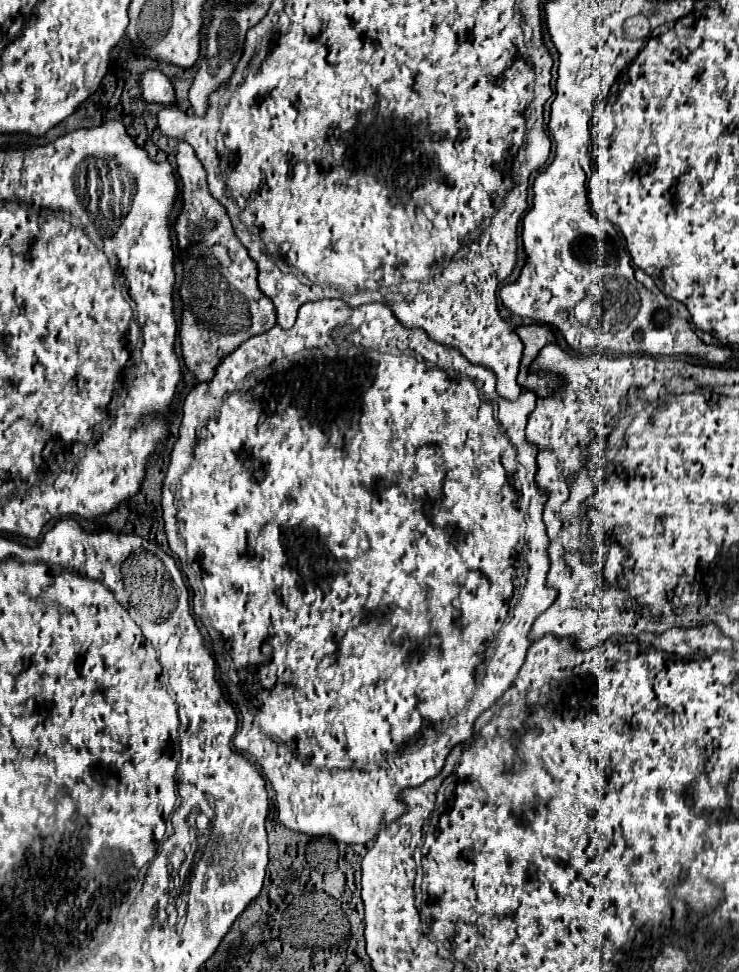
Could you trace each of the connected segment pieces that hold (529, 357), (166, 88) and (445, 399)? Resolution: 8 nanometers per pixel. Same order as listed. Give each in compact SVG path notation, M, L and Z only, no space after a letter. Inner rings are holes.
M519 326L515 328L515 334L521 338L523 346L525 346L525 352L523 352L523 358L525 358L525 366L529 366L535 356L539 354L539 346L547 346L551 342L555 342L555 336L553 332L547 328L547 326Z
M149 70L141 78L141 88L143 88L143 98L151 104L163 104L163 106L173 106L175 100L175 88L173 84L157 70Z
M321 300L321 302L307 302L307 304L303 304L303 306L301 306L301 308L299 308L299 316L297 316L297 322L295 322L295 326L293 326L293 328L289 328L289 330L283 330L283 328L281 328L281 326L279 326L279 324L275 324L275 326L273 326L273 328L271 328L271 330L269 330L269 332L263 332L263 334L257 334L257 336L253 336L253 338L249 338L249 340L245 340L245 342L243 342L243 344L241 344L241 346L239 346L239 348L237 348L237 350L233 350L233 352L231 352L231 354L227 354L227 356L225 356L225 358L223 358L223 360L221 360L221 362L219 362L219 366L217 366L217 368L215 368L215 376L213 376L213 378L211 378L211 380L209 380L209 382L199 382L199 384L197 384L197 386L195 386L195 388L193 388L193 390L191 390L191 392L189 392L189 396L187 396L187 398L185 398L185 404L183 404L183 422L181 422L181 428L179 428L179 440L177 440L177 444L175 444L175 446L173 446L173 452L171 452L171 464L169 464L169 468L167 468L167 476L165 476L165 480L163 480L163 500L161 500L161 506L163 506L163 520L165 520L165 534L167 534L167 540L169 540L169 548L171 548L171 552L173 552L173 554L175 554L175 556L177 556L177 558L179 558L179 560L181 560L181 570L183 570L183 572L185 572L185 576L187 576L187 582L189 582L189 586L191 586L191 588L193 588L193 612L194 612L194 615L195 615L195 616L196 616L196 617L197 617L197 618L198 618L198 619L199 619L199 620L200 620L200 621L201 621L201 623L202 623L202 625L203 625L203 626L204 626L204 627L205 627L205 628L206 628L206 630L207 630L207 632L208 632L208 636L209 636L209 637L210 637L210 639L217 639L217 634L221 634L221 638L223 638L223 646L219 646L219 648L215 648L215 654L217 654L217 656L219 656L219 660L221 660L221 654L223 654L223 656L227 656L227 664L217 664L217 666L219 666L219 674L221 674L221 682L223 682L223 684L225 684L225 686L227 686L227 692L229 692L229 698L231 698L231 702L233 702L233 704L235 704L235 706L237 706L237 708L239 708L239 712L241 712L241 716L243 716L243 720L245 720L245 716L251 716L251 718L253 718L253 725L252 725L252 724L251 724L251 727L241 727L241 728L240 728L240 730L239 730L239 731L238 731L238 733L237 733L237 735L235 735L235 736L234 736L234 739L233 739L233 745L234 745L234 746L235 746L235 748L237 748L237 750L241 750L241 752L245 752L245 750L247 750L247 752L249 752L249 754L251 754L251 756L253 756L253 758L255 758L255 762L257 762L257 764L259 764L259 766L261 766L261 768L263 768L263 774L265 774L265 778L267 778L267 780L269 780L269 782L271 782L271 786L273 786L273 790L275 790L275 804L277 804L277 814L279 814L279 820L281 820L281 822L283 822L283 824L285 824L285 826L287 826L287 828L289 828L289 830L295 830L295 832L305 832L305 834L311 834L311 836L331 836L331 838L335 838L335 840L341 840L341 842L345 842L345 844L367 844L367 842L369 842L369 840L373 840L373 838L377 838L377 834L379 834L379 832L381 832L381 826L383 826L383 822L385 822L385 824L393 824L393 822L397 822L397 820L399 820L399 818L401 818L401 816L403 816L403 814L405 814L405 812L407 812L407 804L405 804L405 802L403 802L403 800L401 800L401 792L403 792L403 790L407 790L407 788L417 788L417 786L421 786L421 784L423 784L423 782L425 782L425 780L431 780L431 778L435 778L435 776L437 776L437 774L439 774L439 772L441 772L441 770L443 770L443 766L445 766L445 758L447 758L447 756L449 756L449 752L451 752L451 750L453 750L453 748L455 748L455 746L457 746L457 744L461 744L461 742L467 742L467 740L469 740L469 738L471 738L471 736L473 736L473 724L475 724L475 720L477 720L477 718L479 718L479 714L481 714L481 712L485 712L485 710L487 710L487 708L491 708L491 706L493 706L493 704L495 704L495 702L497 702L497 700L499 700L499 698L501 698L501 696L503 696L503 692L505 692L505 690L507 690L507 688L509 688L509 686L511 686L511 684L513 684L513 680L515 680L515 676L517 676L517 672L519 672L519 668L521 668L521 664L523 664L523 660L525 660L525 654L527 654L527 648L529 648L529 644L531 644L531 642L529 642L529 640L527 640L527 634L529 634L529 632L531 632L531 626L533 626L533 622L535 622L535 620L537 620L537 618L539 618L539 616L541 616L541 614L543 614L543 612L545 612L545 610L547 610L547 608L549 608L549 606L551 606L551 604L553 604L553 600L555 600L555 596L557 596L557 592L555 592L555 590L551 590L551 588L549 588L549 586L547 586L547 572L549 572L549 562L547 562L547 554L545 554L545 548L547 548L547 536L545 536L545 524L543 524L543 520L541 520L541 516L543 516L543 504L545 504L545 498L543 498L543 496L541 496L541 494L539 494L539 490L537 490L537 486L535 486L535 472L537 472L537 464L535 464L535 456L537 456L537 448L535 448L535 446L533 446L533 444L529 444L529 442L527 442L527 440L525 440L525 424L527 424L527 416L529 416L529 412L531 412L531 410L533 410L533 408L535 408L535 400L537 400L537 396L535 396L535 392L531 392L531 390L525 390L525 392L523 392L523 394L521 394L521 396L519 396L519 398L517 398L517 400L515 400L515 402L509 402L509 400L505 400L505 399L501 399L501 398L500 398L500 397L499 397L499 395L498 395L498 394L497 394L497 392L496 392L496 388L495 388L495 381L496 381L496 377L495 377L495 374L494 374L494 373L493 373L493 372L489 372L489 370L487 370L487 368L483 368L483 366L475 366L475 364L471 364L471 362L469 362L469 360L465 360L465 358L463 358L463 356L461 356L461 354L459 354L459 352L457 352L457 350L453 350L453 348L447 348L447 346L443 346L443 344L437 344L437 342L435 342L435 340L431 340L431 338L429 338L429 336L427 336L427 334L425 334L425 332L423 332L423 330L411 330L411 328L405 328L405 326L403 326L403 324L401 324L401 322L399 322L399 320L397 320L397 318L395 318L395 314L393 314L393 310L391 310L391 308L389 308L389 306L387 306L387 304L383 304L383 302L373 302L373 304L363 304L363 306L359 306L359 308L351 308L351 306L349 306L349 304L345 304L345 302L343 302L343 300ZM481 390L483 390L483 394L484 394L484 398L485 398L485 400L486 400L486 401L489 401L489 402L491 402L491 403L492 403L492 404L493 404L493 403L496 403L496 404L498 404L498 407L499 407L499 408L497 408L497 418L498 418L498 421L499 421L499 424L501 424L501 426L503 426L503 430L505 430L505 434L507 434L507 438L509 438L509 440L505 440L505 434L503 434L503 432L501 432L501 426L499 426L499 424L497 424L497 420L493 420L493 408L489 408L489 404L485 404L485 400L481 400ZM493 644L497 644L497 646L495 646L495 652L493 652L493 656L491 656L491 662L489 662L489 666L487 666L487 660L489 660L489 652L491 652L491 648L493 648Z

